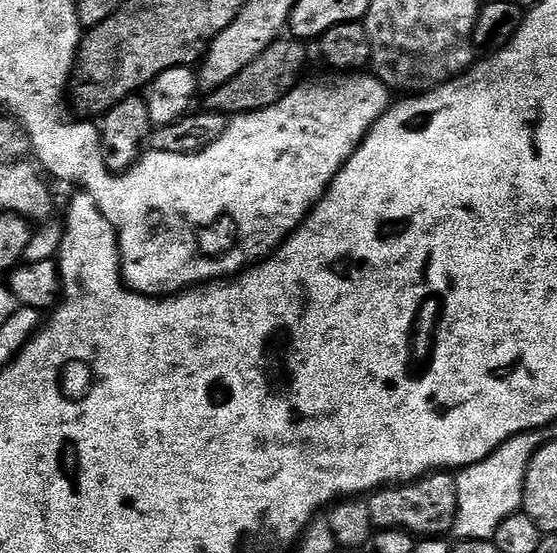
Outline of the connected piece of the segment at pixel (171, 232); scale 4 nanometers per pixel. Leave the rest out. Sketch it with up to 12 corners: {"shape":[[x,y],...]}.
{"shape":[[299,84],[123,174],[99,126],[32,150],[168,297],[269,257],[392,91]]}

